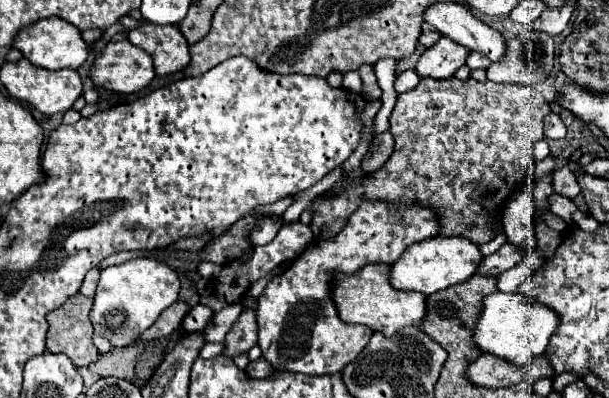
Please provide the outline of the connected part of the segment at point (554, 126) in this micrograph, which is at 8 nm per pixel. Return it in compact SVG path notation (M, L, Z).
M550 113L544 119L544 135L546 135L546 139L562 139L566 135L566 127L556 113Z

